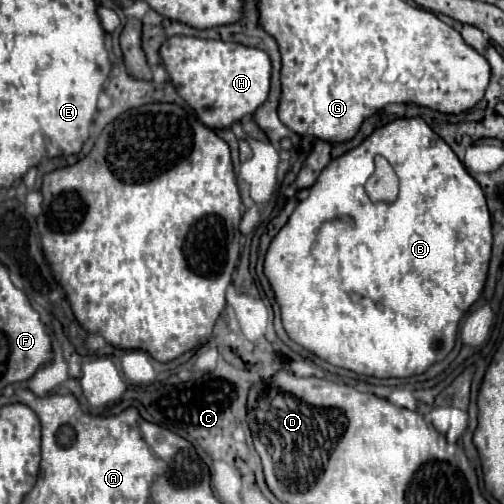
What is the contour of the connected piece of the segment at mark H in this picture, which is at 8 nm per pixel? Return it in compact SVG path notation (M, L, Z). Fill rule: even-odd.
M176 35L162 43L160 59L176 93L210 129L228 129L244 115L252 115L268 97L270 57L256 47Z

